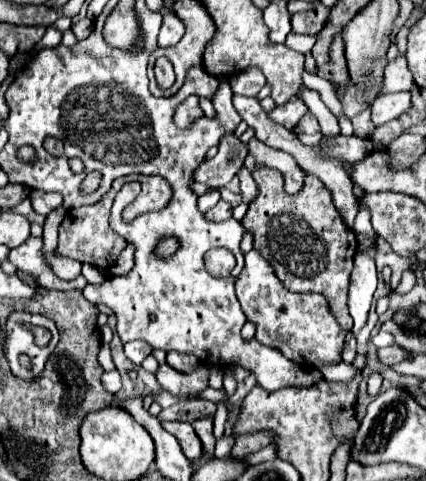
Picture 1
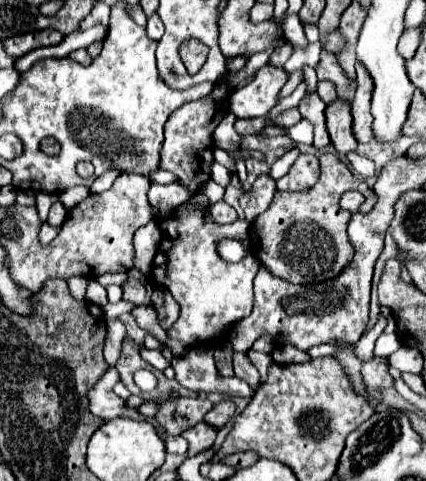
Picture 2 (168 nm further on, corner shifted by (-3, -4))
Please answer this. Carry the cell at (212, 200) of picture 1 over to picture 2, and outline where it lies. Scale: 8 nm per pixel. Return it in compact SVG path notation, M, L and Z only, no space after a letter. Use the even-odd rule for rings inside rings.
M207 180L207 182L201 186L199 192L209 198L209 204L215 204L215 202L223 200L223 192L225 192L225 190L223 190L215 180Z

